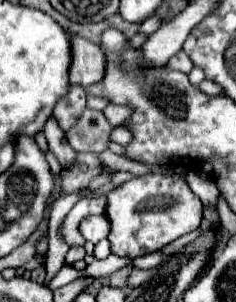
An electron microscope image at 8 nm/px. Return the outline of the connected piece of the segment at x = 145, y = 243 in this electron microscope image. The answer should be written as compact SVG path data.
M138 176L114 188L106 198L106 216L110 220L108 242L116 256L136 258L162 250L176 238L196 230L202 222L202 204L182 176Z

